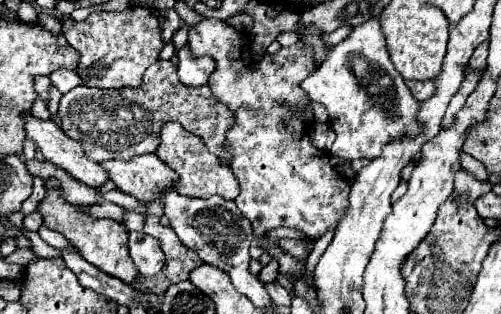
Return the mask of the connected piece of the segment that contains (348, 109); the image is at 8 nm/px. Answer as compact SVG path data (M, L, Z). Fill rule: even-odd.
M378 17L354 27L352 35L338 43L338 51L330 51L322 67L308 75L300 87L304 87L304 93L312 101L324 105L332 117L330 121L336 131L336 141L330 153L344 161L376 159L386 143L402 135L420 133L420 125L416 123L420 103L412 97L402 75L394 69L388 57Z

